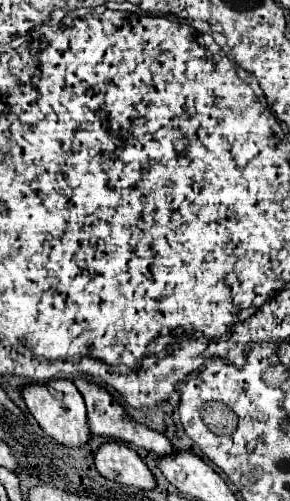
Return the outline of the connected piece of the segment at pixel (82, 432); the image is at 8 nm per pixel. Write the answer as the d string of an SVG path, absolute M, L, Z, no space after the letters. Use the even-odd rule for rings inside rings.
M52 380L50 384L30 384L22 390L24 402L28 406L28 410L32 412L32 416L38 420L38 424L42 426L42 430L52 436L58 444L70 446L70 448L84 448L88 446L88 442L92 440L92 432L88 428L88 416L86 416L86 406L84 406L84 398L80 396L80 392L74 388L72 380ZM48 388L56 388L60 392L64 392L62 400L56 400Z

